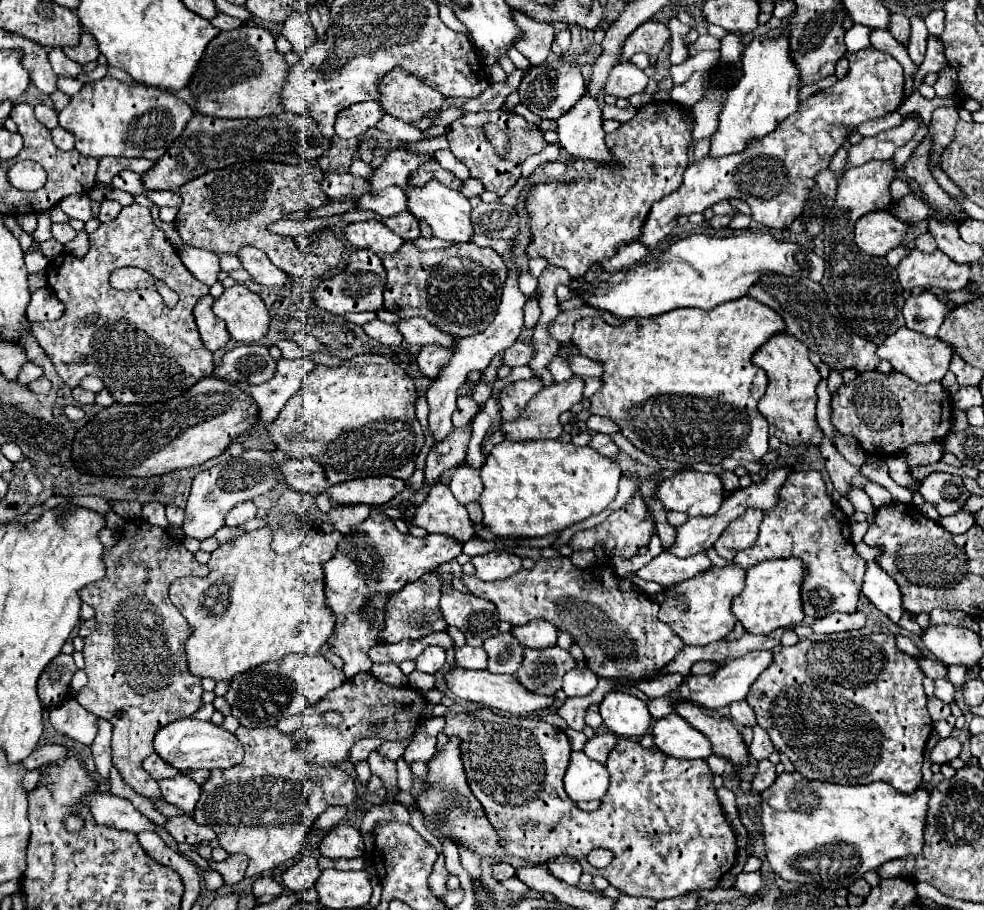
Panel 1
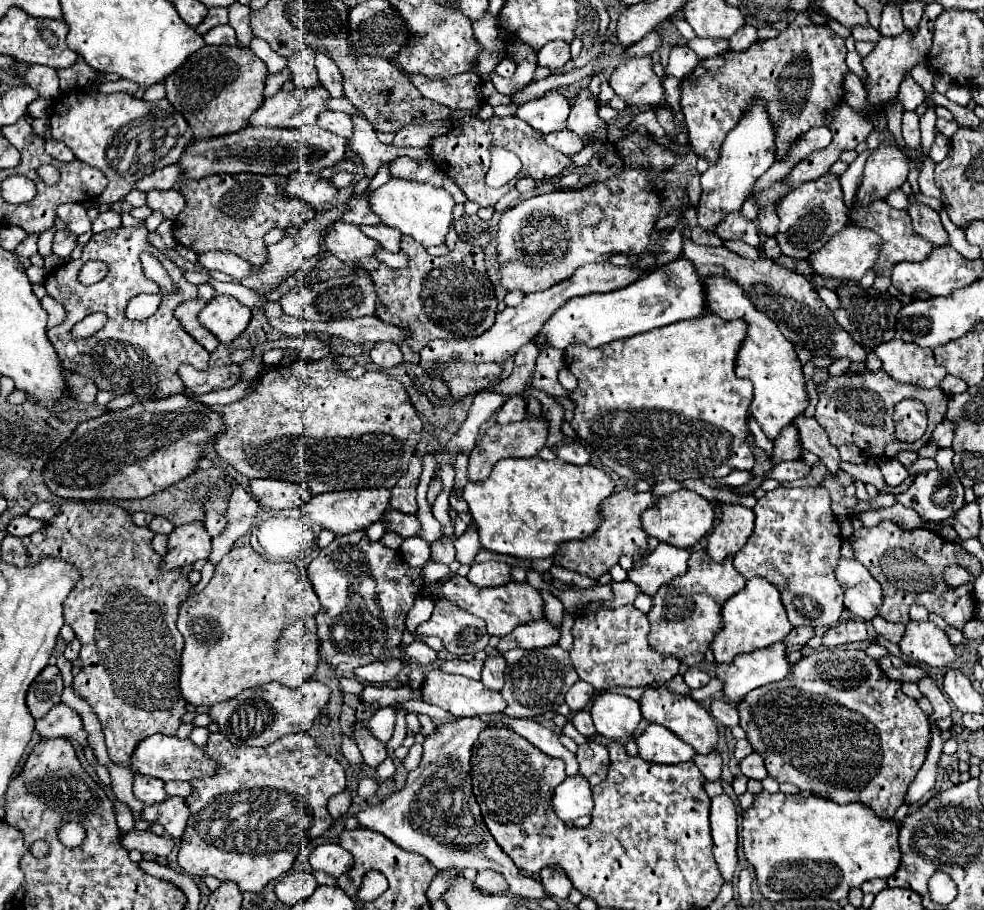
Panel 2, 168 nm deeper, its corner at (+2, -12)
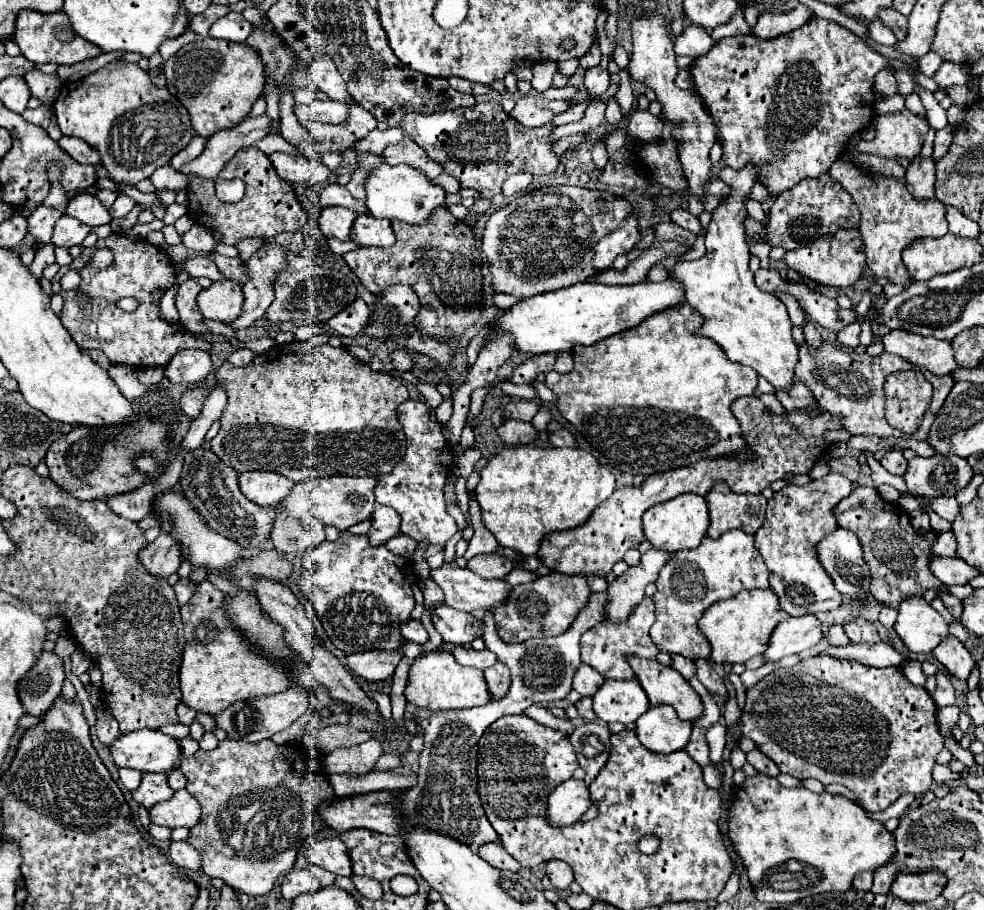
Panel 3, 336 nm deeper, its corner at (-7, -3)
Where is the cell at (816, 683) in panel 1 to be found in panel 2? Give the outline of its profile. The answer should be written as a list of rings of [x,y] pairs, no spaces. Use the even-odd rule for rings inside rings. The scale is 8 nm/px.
[[[843,646],[811,652],[791,666],[785,682],[787,684],[755,688],[745,696],[745,700],[741,700],[741,704],[737,704],[741,716],[739,724],[747,732],[747,740],[753,750],[763,756],[769,776],[779,784],[795,784],[805,792],[837,804],[865,804],[875,812],[875,816],[883,816],[883,820],[891,818],[903,804],[905,792],[917,776],[929,748],[931,726],[917,700],[901,692],[901,682],[885,678],[877,662],[863,650]]]

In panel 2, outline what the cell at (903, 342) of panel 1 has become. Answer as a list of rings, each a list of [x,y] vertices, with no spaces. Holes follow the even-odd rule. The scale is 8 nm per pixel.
[[[899,338],[879,344],[875,354],[881,358],[883,370],[899,382],[913,382],[923,388],[935,388],[947,374],[945,368],[935,362],[933,350],[921,348],[913,342],[907,344]]]

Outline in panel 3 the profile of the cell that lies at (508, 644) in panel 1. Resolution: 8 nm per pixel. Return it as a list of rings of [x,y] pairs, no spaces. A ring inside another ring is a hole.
[[[496,661],[492,667],[488,667],[484,671],[486,683],[488,683],[488,691],[494,699],[502,699],[502,695],[506,695],[508,687],[510,687],[510,671],[502,661]]]

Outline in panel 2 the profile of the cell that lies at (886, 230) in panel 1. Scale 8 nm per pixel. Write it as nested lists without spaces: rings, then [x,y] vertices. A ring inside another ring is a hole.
[[[847,224],[841,232],[837,232],[823,248],[813,252],[813,256],[807,258],[811,270],[821,278],[835,278],[843,282],[859,282],[865,272],[875,264],[881,248],[881,238],[865,228],[857,228],[853,224]]]

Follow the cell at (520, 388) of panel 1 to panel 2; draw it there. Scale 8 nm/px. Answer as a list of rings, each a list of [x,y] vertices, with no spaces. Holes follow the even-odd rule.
[[[513,396],[503,404],[501,412],[503,412],[503,422],[519,422],[527,412],[525,400],[519,396]]]

